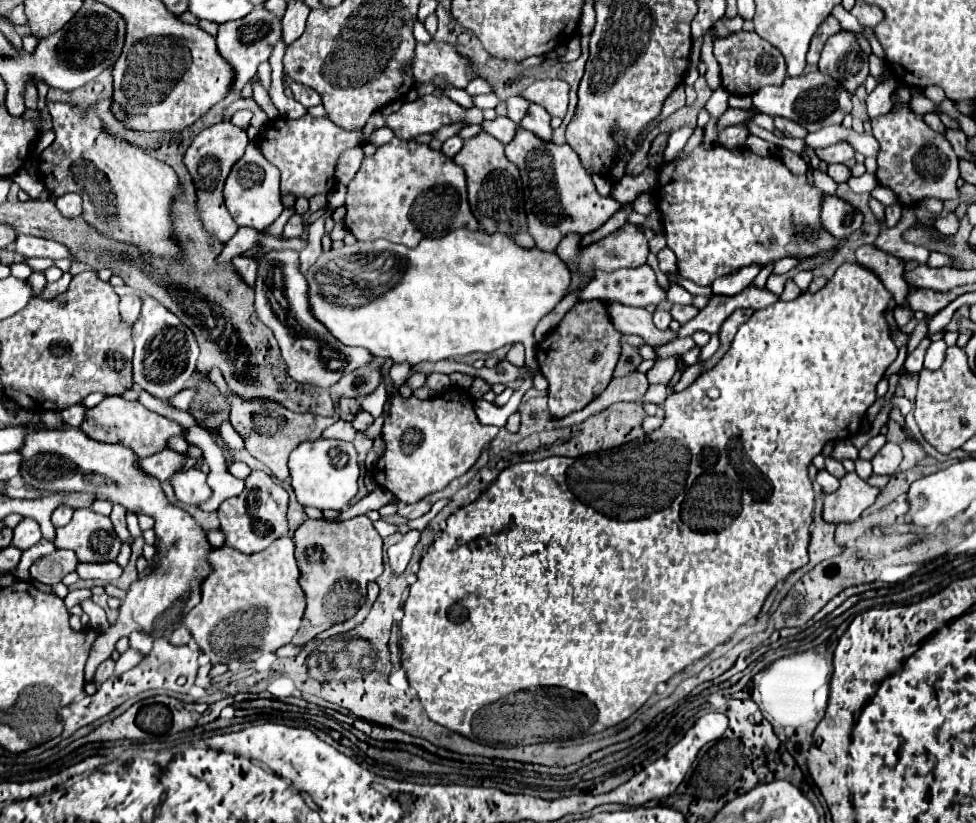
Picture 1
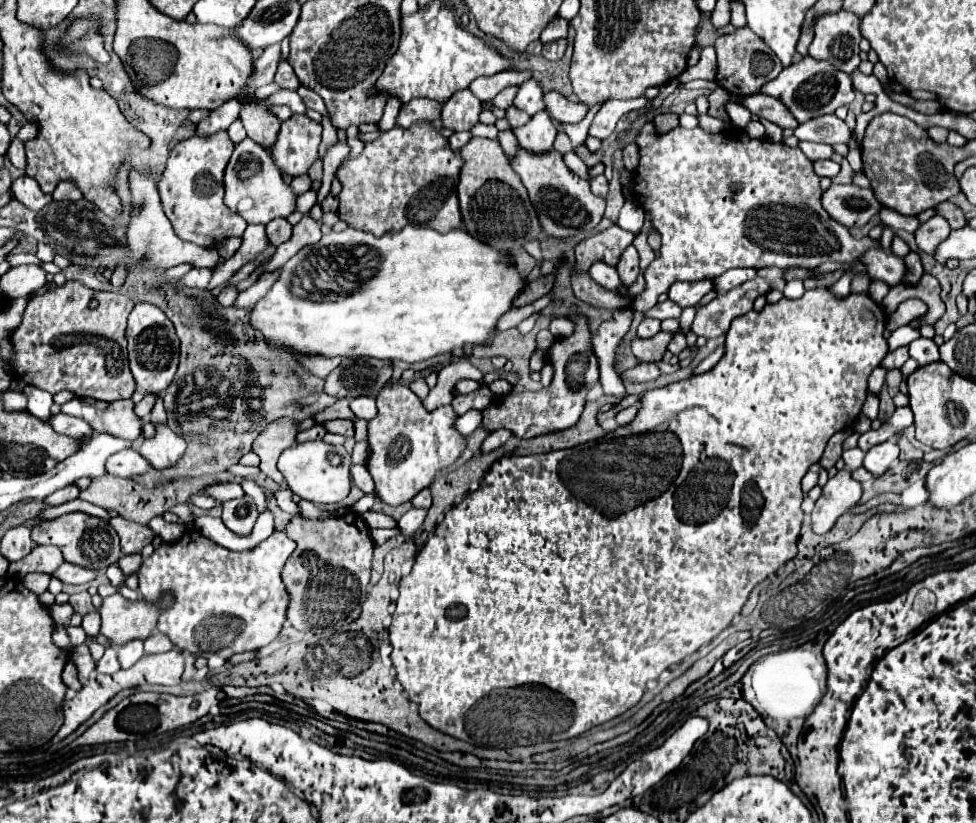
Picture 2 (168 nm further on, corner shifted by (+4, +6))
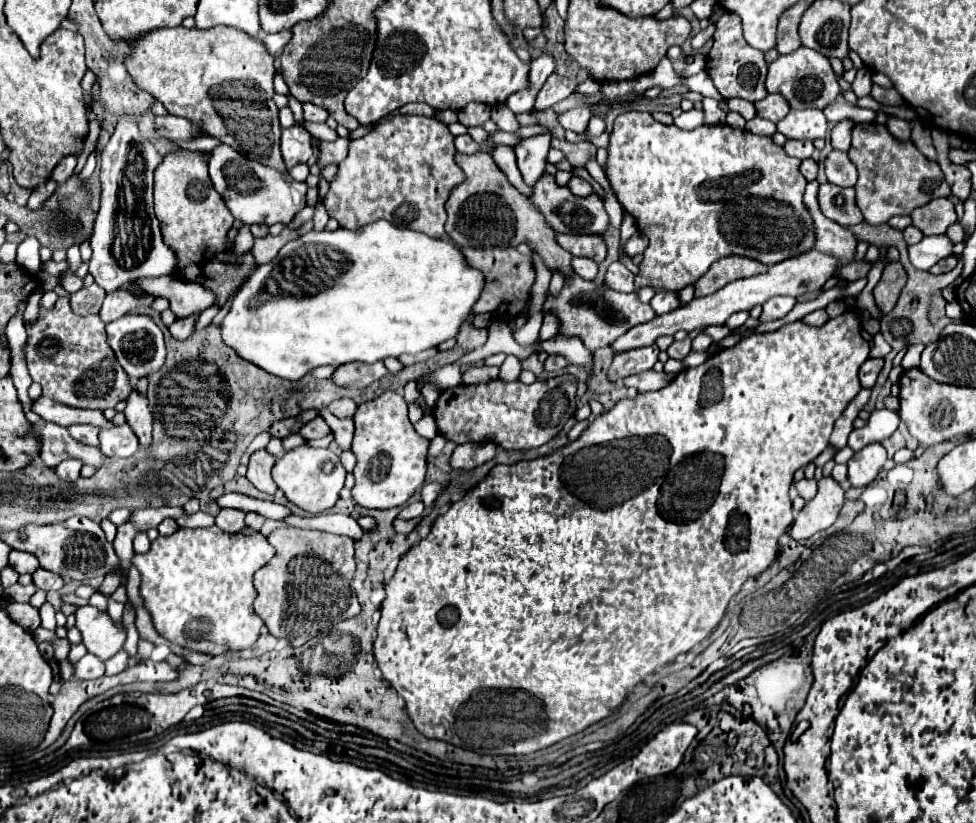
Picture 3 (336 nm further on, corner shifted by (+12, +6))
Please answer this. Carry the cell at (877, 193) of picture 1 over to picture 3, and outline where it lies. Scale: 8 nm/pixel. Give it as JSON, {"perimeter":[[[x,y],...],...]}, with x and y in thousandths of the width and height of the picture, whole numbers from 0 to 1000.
{"perimeter":[[[852,182],[852,185],[846,190],[846,194],[844,194],[844,207],[846,207],[848,221],[852,221],[852,224],[857,224],[857,226],[863,226],[863,228],[875,226],[877,219],[879,219],[877,202],[871,197],[869,187],[867,187],[867,185],[861,185],[861,182]]]}

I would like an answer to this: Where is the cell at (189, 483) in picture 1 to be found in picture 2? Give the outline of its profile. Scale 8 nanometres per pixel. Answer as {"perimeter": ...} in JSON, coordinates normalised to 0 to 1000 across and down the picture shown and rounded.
{"perimeter":[[[160,518],[160,530],[148,532],[143,552],[148,552],[148,557],[152,557],[160,571],[170,571],[189,557],[191,535],[172,518]]]}

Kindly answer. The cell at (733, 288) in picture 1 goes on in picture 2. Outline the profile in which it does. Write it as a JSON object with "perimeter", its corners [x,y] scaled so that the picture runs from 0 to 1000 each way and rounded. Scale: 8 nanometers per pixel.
{"perimeter":[[[721,338],[717,343],[691,343],[684,352],[684,362],[695,367],[695,372],[713,372],[721,357],[732,352],[732,340]]]}

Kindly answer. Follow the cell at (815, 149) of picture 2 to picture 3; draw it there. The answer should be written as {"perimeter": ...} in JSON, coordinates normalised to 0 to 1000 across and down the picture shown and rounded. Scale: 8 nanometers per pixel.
{"perimeter":[[[805,170],[803,182],[805,182],[807,190],[814,190],[818,194],[824,194],[824,192],[830,192],[832,190],[834,175],[830,170]]]}

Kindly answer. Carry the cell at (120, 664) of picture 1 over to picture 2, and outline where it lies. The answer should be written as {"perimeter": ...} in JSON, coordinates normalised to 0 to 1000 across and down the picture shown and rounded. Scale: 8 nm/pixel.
{"perimeter":[[[109,787],[105,802],[100,802],[100,809],[98,809],[100,817],[105,819],[117,819],[123,814],[123,804],[121,804],[121,795],[117,787]]]}

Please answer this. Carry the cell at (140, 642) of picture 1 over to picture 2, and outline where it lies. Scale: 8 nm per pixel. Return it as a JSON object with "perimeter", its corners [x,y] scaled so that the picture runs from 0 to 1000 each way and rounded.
{"perimeter":[[[133,778],[121,787],[121,800],[125,812],[135,809],[148,795],[148,778]]]}

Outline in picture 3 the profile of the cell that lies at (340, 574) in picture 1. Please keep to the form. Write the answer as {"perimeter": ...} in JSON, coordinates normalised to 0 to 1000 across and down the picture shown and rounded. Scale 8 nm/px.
{"perimeter":[[[291,639],[281,644],[275,659],[283,666],[283,673],[275,688],[268,688],[260,697],[260,744],[279,773],[291,775],[303,787],[332,770],[332,765],[338,765],[344,756],[369,744],[359,714],[365,693],[361,654]]]}

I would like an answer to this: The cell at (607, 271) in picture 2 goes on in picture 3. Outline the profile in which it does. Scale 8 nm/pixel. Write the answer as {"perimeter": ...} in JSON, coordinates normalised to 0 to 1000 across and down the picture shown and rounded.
{"perimeter":[[[586,313],[586,328],[598,340],[609,340],[613,330],[613,321],[609,321],[605,313]]]}

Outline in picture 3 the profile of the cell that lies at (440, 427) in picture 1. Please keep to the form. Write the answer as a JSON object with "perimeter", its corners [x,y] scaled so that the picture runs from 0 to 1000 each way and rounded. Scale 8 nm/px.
{"perimeter":[[[395,474],[385,486],[369,491],[363,503],[363,513],[365,513],[365,525],[363,525],[363,535],[361,535],[361,549],[365,554],[365,566],[363,566],[365,588],[361,593],[361,608],[367,615],[385,617],[385,620],[398,620],[398,617],[416,612],[418,605],[434,588],[436,549],[441,542],[441,535],[428,530],[426,522],[422,520],[422,513],[418,510],[418,503],[416,503],[414,484],[402,474]]]}

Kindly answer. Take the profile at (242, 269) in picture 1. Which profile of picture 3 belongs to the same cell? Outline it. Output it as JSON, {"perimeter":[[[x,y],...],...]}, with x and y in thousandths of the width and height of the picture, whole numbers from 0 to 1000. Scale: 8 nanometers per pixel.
{"perimeter":[[[201,382],[195,384],[195,386],[191,386],[191,389],[180,389],[178,394],[172,396],[174,408],[178,413],[191,413],[197,406],[197,401],[199,401],[199,389],[201,389]]]}

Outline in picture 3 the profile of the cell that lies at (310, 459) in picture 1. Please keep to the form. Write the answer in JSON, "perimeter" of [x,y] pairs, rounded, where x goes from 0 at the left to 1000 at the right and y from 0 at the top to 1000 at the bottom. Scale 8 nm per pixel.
{"perimeter":[[[305,542],[297,549],[293,549],[279,569],[279,581],[283,591],[291,598],[291,603],[303,612],[305,617],[318,622],[318,625],[330,625],[336,617],[340,617],[346,608],[346,598],[352,591],[355,571],[348,564],[348,557],[338,549],[336,544],[318,544],[318,542]]]}

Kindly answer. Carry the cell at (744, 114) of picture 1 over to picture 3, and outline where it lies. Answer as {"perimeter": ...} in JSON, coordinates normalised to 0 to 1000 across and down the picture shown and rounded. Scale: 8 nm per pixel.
{"perimeter":[[[787,114],[783,122],[775,124],[773,129],[779,143],[791,146],[791,148],[799,148],[809,136],[809,126],[799,114]]]}

